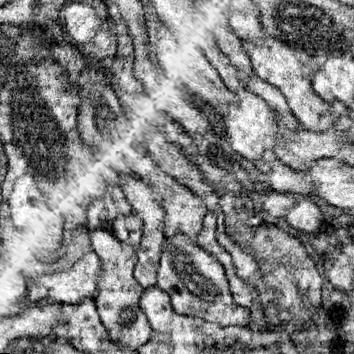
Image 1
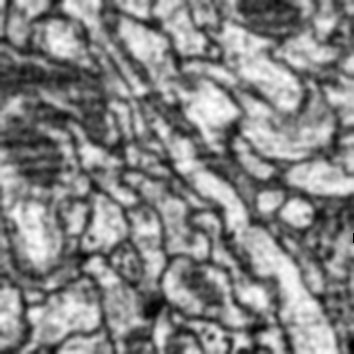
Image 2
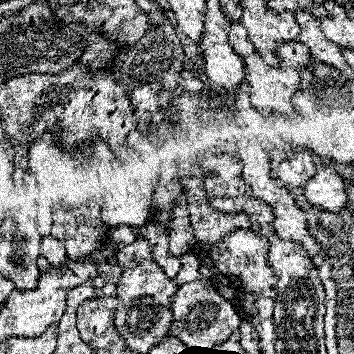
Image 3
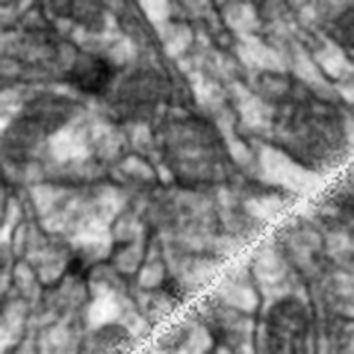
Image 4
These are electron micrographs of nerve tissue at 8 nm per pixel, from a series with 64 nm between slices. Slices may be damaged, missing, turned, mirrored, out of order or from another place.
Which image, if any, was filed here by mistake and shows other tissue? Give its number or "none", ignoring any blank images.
none

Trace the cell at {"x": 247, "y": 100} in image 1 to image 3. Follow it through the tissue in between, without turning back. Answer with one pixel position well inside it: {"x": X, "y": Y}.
{"x": 222, "y": 63}

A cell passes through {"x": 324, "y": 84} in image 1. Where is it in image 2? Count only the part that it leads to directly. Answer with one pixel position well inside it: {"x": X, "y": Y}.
{"x": 303, "y": 53}

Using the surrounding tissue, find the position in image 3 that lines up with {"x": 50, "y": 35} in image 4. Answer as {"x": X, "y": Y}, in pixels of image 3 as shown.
{"x": 55, "y": 27}

